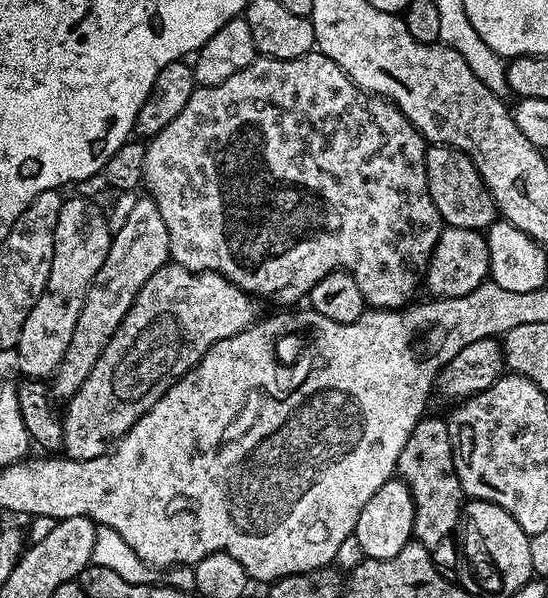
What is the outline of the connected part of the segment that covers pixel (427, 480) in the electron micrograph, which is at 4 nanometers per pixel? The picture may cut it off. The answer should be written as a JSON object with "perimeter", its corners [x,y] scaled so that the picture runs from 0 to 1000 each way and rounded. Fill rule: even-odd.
{"perimeter":[[[803,697],[765,699],[759,716],[752,716],[752,729],[745,729],[745,742],[730,756],[730,769],[723,788],[724,798],[748,818],[755,838],[754,905],[766,908],[783,923],[788,943],[808,957],[821,957],[839,940],[839,920],[828,915],[821,891],[838,885],[839,868],[847,860],[847,828],[843,811],[832,796],[828,764],[825,763],[825,736],[818,729],[818,716]]]}

